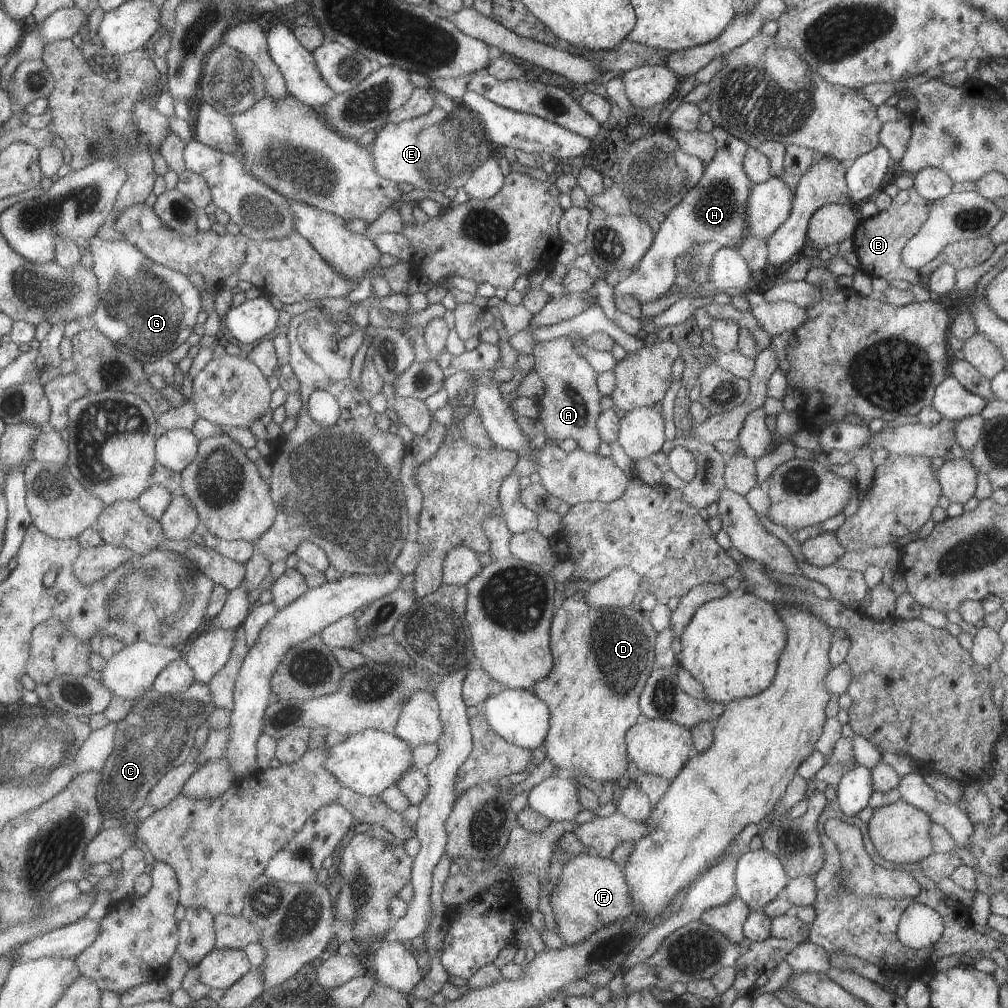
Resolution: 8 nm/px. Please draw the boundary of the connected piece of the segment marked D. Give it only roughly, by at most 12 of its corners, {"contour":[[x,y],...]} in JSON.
{"contour":[[575,591],[531,691],[562,773],[630,778],[624,736],[654,668],[638,607]]}

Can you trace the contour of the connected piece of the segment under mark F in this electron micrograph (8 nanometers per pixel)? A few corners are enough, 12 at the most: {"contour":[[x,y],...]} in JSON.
{"contour":[[586,851],[549,899],[574,945],[634,912],[622,871]]}

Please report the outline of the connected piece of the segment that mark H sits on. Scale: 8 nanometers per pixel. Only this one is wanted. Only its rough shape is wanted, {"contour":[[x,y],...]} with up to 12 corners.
{"contour":[[713,126],[716,151],[614,285],[639,304],[667,295],[675,258],[743,238],[748,146]]}

